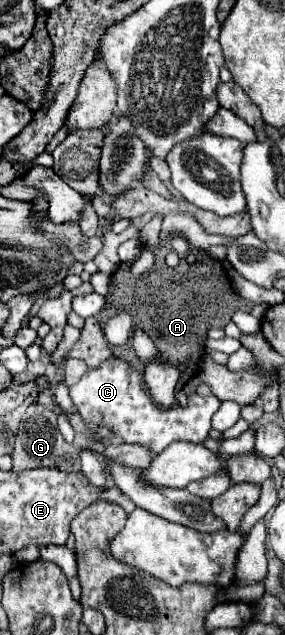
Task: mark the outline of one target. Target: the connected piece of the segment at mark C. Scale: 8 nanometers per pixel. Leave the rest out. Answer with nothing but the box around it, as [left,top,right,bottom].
[70,358,220,454]

